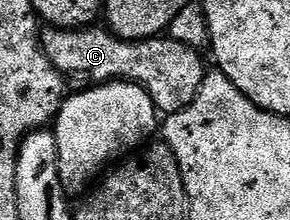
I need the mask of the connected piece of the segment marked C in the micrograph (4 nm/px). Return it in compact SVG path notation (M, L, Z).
M109 28L41 30L42 50L48 55L55 71L71 90L95 89L110 81L131 81L139 85L152 99L159 114L169 115L186 109L196 99L206 79L208 66L202 62L203 54L165 36L149 37L146 41L123 41Z

